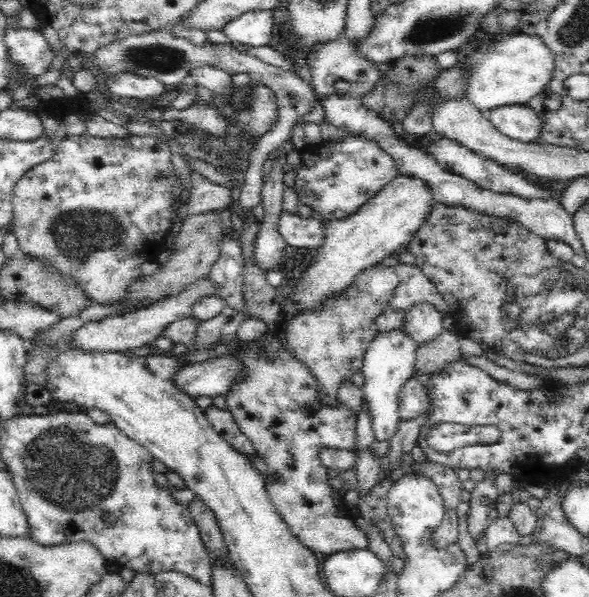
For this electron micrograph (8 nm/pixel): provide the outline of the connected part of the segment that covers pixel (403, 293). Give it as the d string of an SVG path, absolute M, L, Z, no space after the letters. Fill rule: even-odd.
M401 262L394 269L399 283L390 301L391 307L407 312L414 305L425 303L431 304L443 315L448 314L449 305L439 293L437 286L425 276L419 267Z

